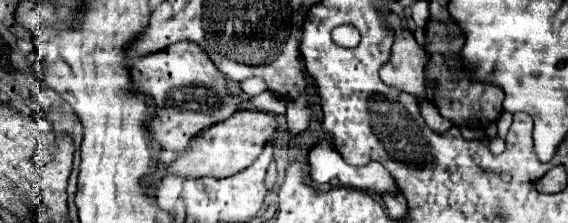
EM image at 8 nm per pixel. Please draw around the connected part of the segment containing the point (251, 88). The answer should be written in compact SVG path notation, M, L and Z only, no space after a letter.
M260 78L242 80L242 82L240 82L240 88L242 88L246 94L250 94L250 96L260 94L260 92L264 92L264 90L266 90L266 86L264 86L264 82L260 82Z

